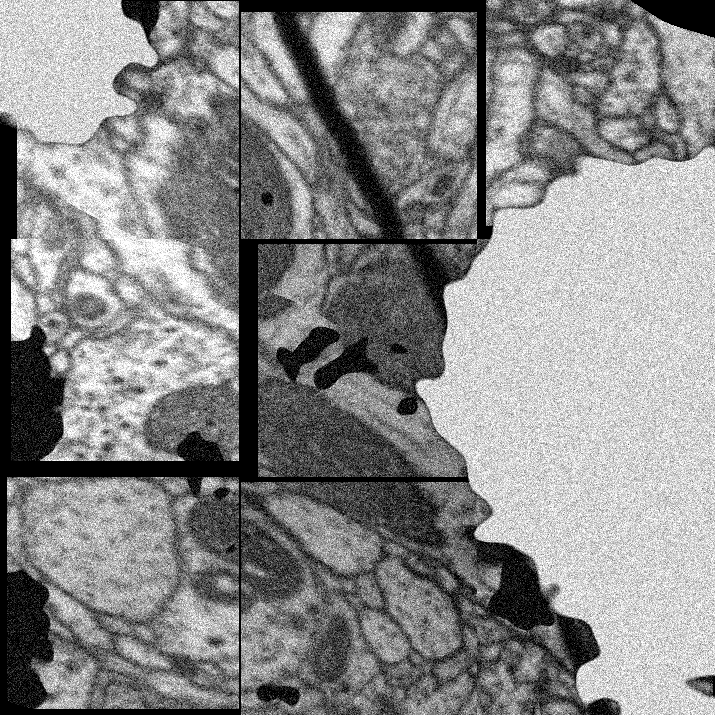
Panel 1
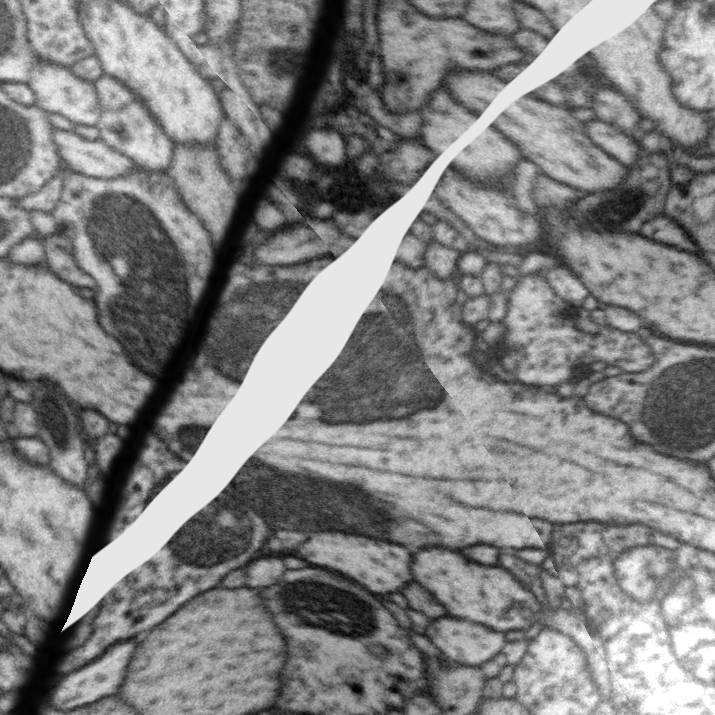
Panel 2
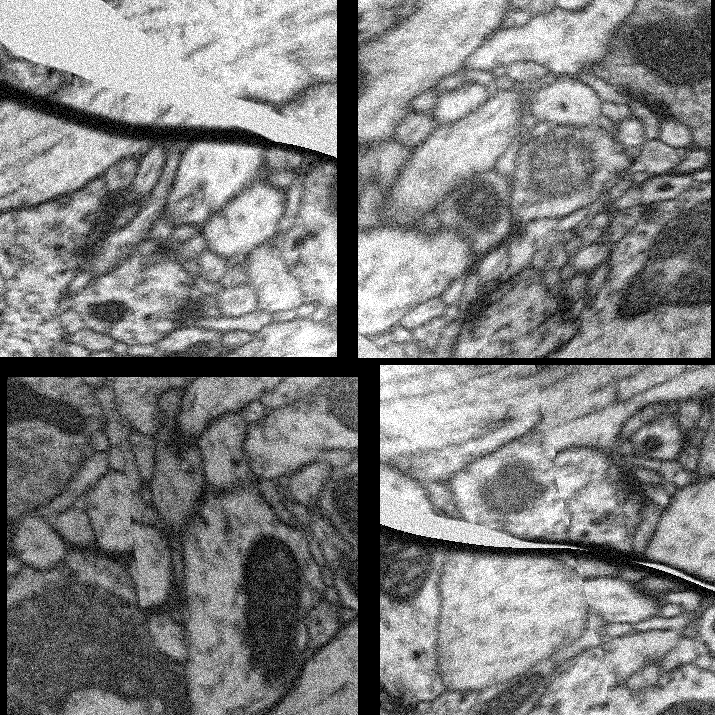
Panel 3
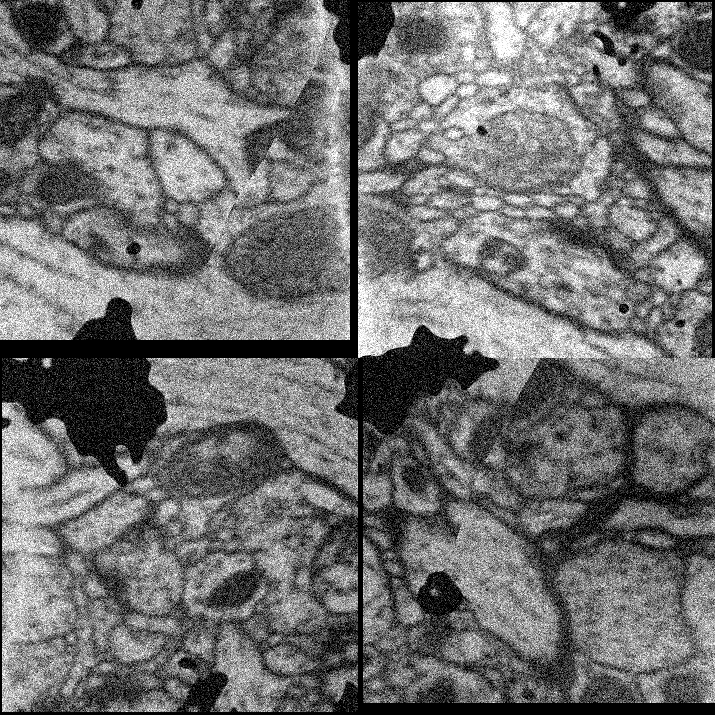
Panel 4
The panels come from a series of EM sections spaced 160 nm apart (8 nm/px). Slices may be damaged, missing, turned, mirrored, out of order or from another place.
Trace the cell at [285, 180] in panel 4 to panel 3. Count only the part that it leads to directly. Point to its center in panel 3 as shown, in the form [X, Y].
[76, 526]

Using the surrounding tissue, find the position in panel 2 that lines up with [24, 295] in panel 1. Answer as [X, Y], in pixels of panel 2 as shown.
[64, 490]

